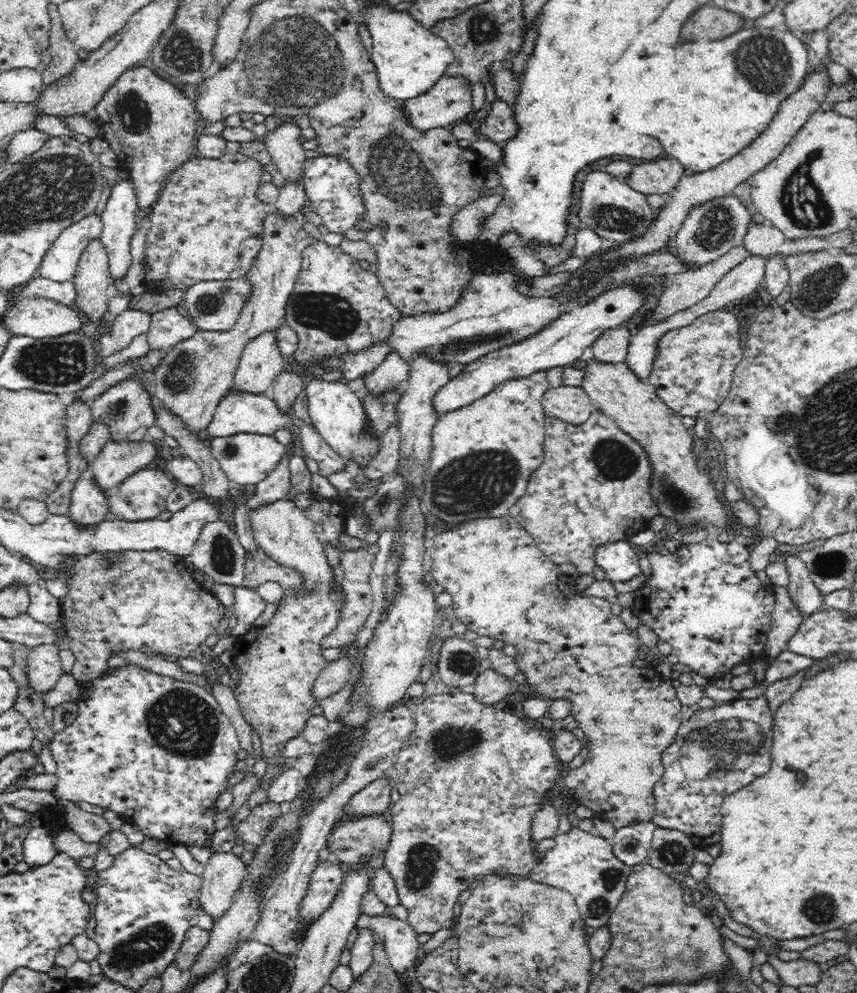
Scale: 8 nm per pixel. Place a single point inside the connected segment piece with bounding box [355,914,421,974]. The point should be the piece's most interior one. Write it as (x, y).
(399, 938)

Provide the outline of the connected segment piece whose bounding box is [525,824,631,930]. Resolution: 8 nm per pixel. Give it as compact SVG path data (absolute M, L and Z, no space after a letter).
M575 824L567 833L558 832L554 840L555 846L546 852L542 862L526 874L540 876L525 878L569 892L586 926L596 930L606 925L624 894L631 868L614 855L612 840L582 830Z

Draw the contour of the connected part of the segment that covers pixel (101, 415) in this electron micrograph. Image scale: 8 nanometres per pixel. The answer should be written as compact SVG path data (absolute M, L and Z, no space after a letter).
M130 378L121 381L117 386L110 388L104 395L98 396L90 403L93 421L106 423L110 438L128 438L130 441L138 441L149 438L147 430L156 422L156 413L152 407L147 386L140 379Z

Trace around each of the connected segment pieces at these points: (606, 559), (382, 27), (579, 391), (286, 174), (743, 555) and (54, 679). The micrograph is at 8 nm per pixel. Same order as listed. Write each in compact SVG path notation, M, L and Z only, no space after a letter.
M629 541L610 542L604 547L598 547L596 564L604 570L609 581L624 583L633 580L642 572L637 547Z
M366 3L367 12L362 10L364 24L372 36L372 49L370 50L370 60L374 63L377 72L380 88L382 92L392 99L404 102L414 99L417 96L426 94L444 76L446 68L454 60L453 52L448 43L439 36L436 36L430 29L424 28L412 15L406 11L397 11L394 7L382 3Z
M558 386L541 398L545 412L571 425L586 422L592 411L598 410L581 387Z
M280 122L274 131L268 133L266 139L261 139L286 182L303 181L305 151L300 144L301 136L303 131L296 123Z
M704 539L700 543L688 544L688 546L682 544L676 552L669 554L659 553L659 549L656 547L653 549L653 552L645 555L651 565L651 575L646 586L636 591L634 604L630 608L638 616L640 621L646 623L658 635L660 640L672 645L673 654L678 656L680 664L690 668L697 674L716 678L719 675L735 670L736 666L741 663L751 664L753 661L758 660L760 656L764 656L764 652L766 652L766 648L768 647L768 636L774 611L775 597L771 586L766 586L756 577L755 571L751 569L749 556L750 551L748 551L747 542L744 540L722 543L720 541L716 542L716 540Z
M42 644L36 646L26 659L28 682L42 696L52 690L62 676L59 644Z

